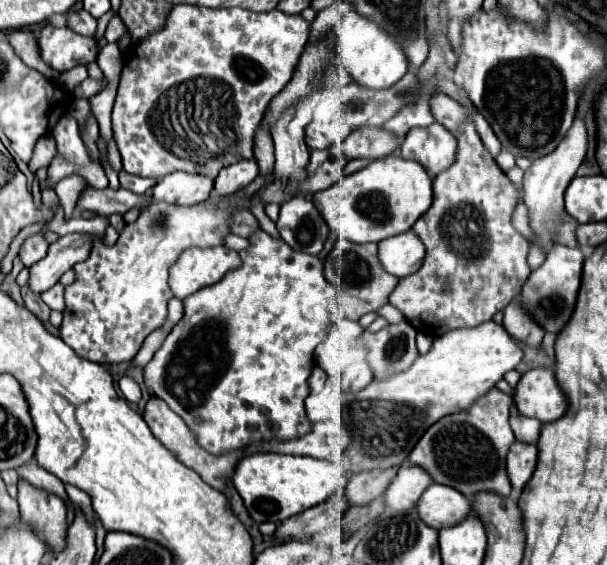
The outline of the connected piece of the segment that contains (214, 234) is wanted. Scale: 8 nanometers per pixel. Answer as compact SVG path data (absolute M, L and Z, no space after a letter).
M225 198L217 204L195 206L153 202L135 222L125 224L119 240L113 246L107 246L107 216L95 216L91 220L71 218L66 222L63 207L58 204L53 219L41 230L43 235L52 231L61 237L77 232L93 238L91 256L73 268L75 282L65 286L67 308L59 328L61 340L69 344L81 358L91 362L115 364L133 360L143 340L167 320L167 302L173 298L169 288L169 268L189 246L223 244L223 236L229 232L229 210L239 206L249 208L249 200Z

